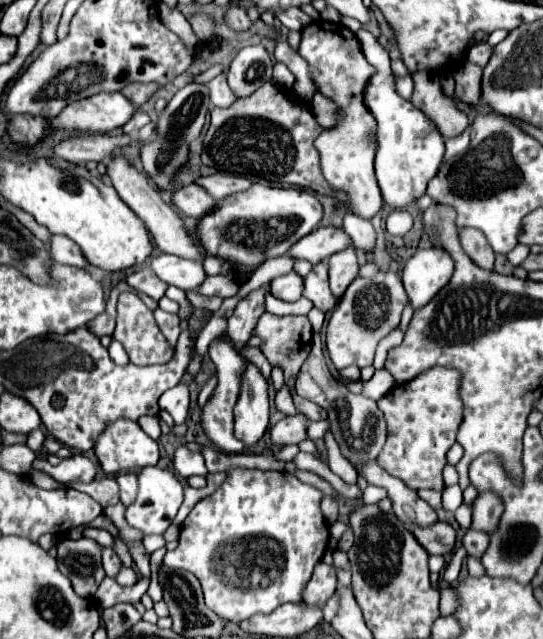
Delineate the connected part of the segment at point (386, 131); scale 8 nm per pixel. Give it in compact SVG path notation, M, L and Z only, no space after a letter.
M359 28L357 38L361 42L361 50L367 62L377 68L377 74L371 78L365 92L365 104L379 124L379 130L377 130L379 148L375 156L377 182L381 188L383 202L393 210L401 210L407 204L413 204L415 200L419 200L425 194L429 180L437 174L439 164L443 160L443 152L445 152L443 136L435 128L435 124L425 118L421 110L417 110L409 100L403 100L395 92L393 76L391 76L393 72L389 66L389 54L377 42L377 38L365 28Z

